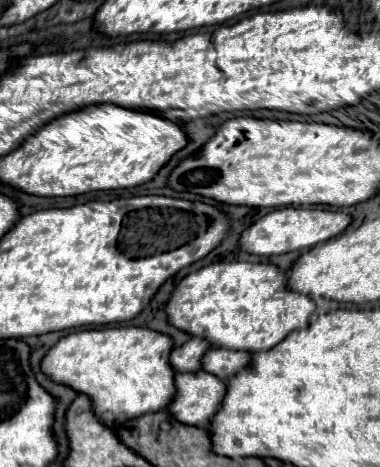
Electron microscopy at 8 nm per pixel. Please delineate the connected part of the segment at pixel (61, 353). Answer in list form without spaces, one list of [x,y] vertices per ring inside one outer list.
[[[106,328],[106,330],[80,330],[58,340],[42,358],[40,368],[56,384],[64,384],[78,394],[86,394],[92,402],[96,418],[110,428],[116,428],[132,418],[148,412],[160,412],[172,400],[174,370],[168,364],[172,340],[160,332],[148,328]]]

